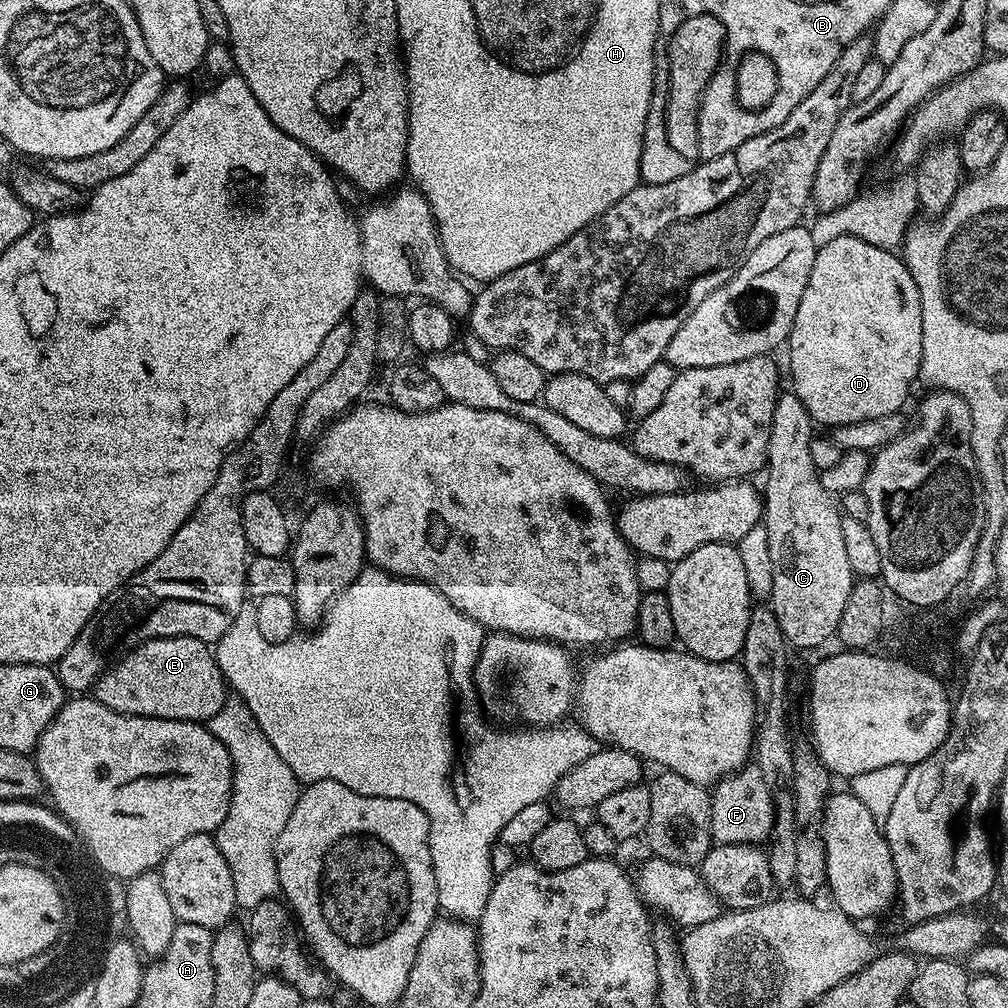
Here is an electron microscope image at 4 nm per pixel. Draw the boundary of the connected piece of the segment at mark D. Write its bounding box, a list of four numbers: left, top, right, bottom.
[786,238,922,427]

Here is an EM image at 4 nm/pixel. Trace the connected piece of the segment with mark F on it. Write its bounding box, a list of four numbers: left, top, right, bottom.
[712,762,775,845]

